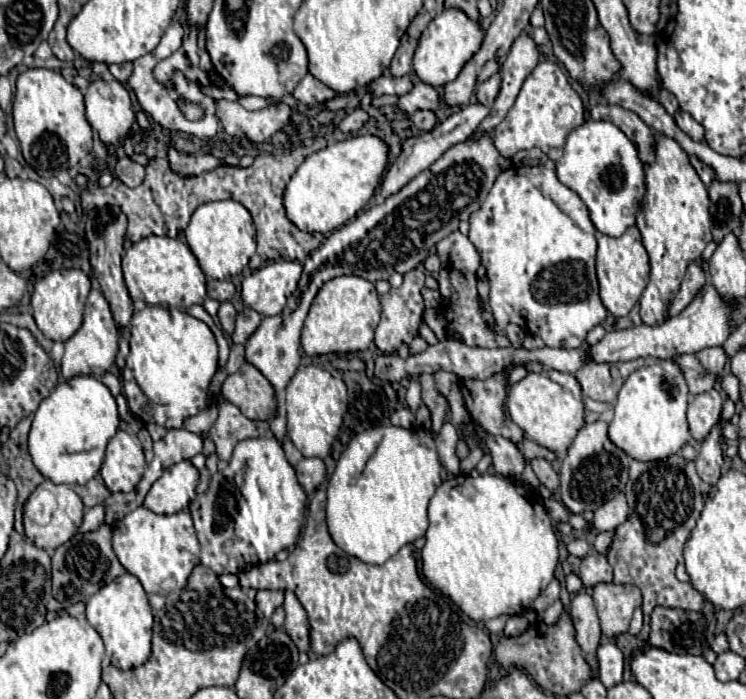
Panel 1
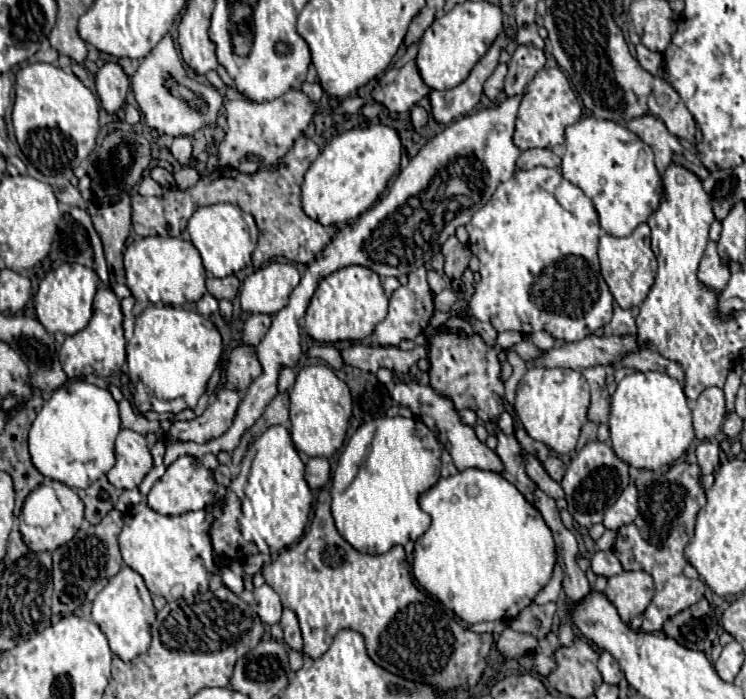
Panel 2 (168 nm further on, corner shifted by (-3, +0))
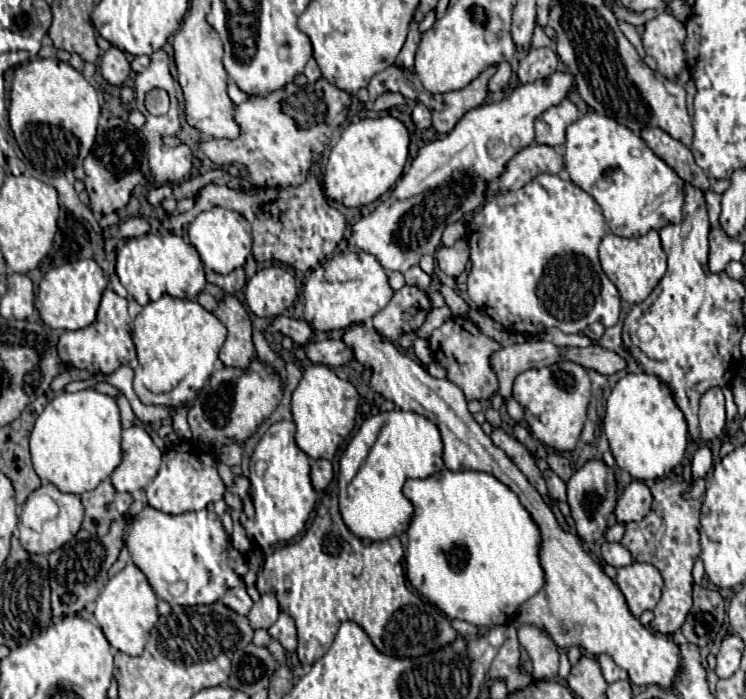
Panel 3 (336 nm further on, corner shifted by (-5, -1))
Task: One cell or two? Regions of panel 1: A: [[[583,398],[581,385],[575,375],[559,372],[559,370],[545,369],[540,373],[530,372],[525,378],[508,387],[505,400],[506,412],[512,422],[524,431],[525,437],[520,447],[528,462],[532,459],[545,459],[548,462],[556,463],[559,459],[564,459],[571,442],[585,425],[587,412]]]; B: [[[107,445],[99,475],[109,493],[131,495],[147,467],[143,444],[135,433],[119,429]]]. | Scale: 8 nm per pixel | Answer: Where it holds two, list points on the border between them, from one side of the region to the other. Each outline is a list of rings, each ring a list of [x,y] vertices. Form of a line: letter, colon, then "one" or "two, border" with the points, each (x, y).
A: two, border (525, 437), (540, 445), (544, 445), (559, 458)
B: one

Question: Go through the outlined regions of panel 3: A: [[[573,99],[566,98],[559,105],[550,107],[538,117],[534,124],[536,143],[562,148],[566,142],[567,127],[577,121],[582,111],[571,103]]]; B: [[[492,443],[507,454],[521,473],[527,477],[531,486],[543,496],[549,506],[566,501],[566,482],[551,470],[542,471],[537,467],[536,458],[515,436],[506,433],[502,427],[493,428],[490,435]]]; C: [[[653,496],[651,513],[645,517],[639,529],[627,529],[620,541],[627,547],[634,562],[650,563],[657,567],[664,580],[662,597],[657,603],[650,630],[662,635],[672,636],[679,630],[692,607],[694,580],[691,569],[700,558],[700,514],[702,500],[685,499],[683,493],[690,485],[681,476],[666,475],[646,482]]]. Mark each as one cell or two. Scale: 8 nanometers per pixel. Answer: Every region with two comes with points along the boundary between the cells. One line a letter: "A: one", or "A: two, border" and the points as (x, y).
A: one
B: two, border (542, 472), (547, 493), (555, 503)
C: one

